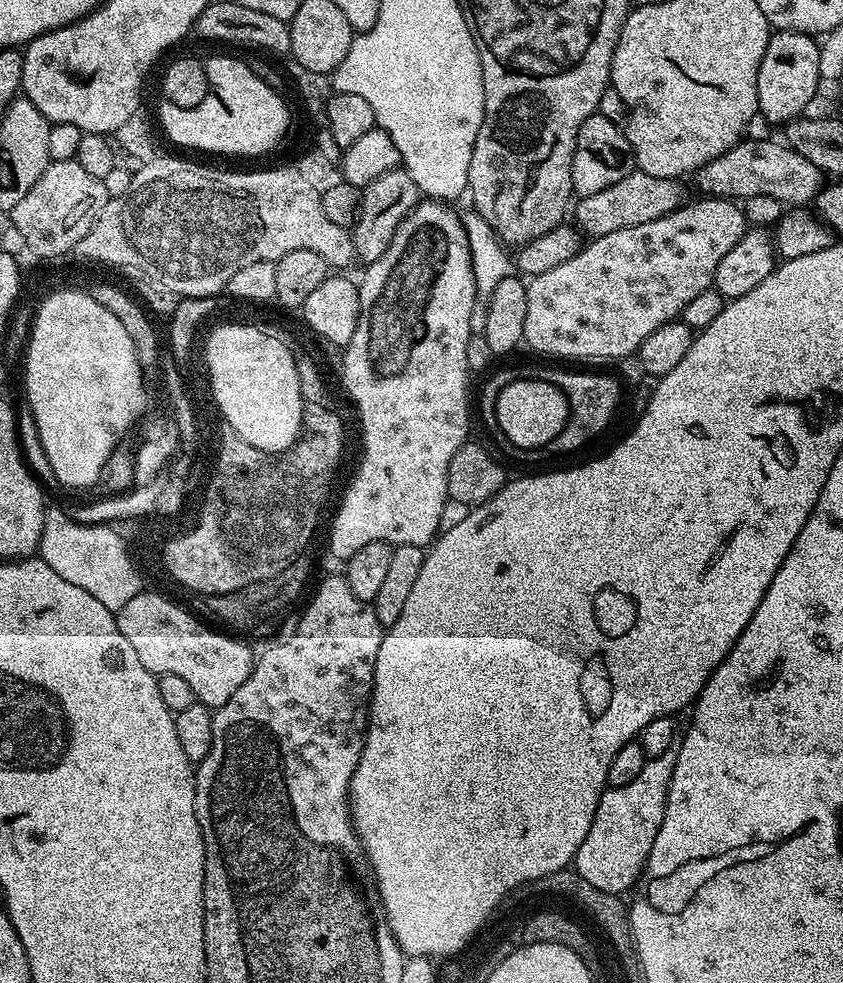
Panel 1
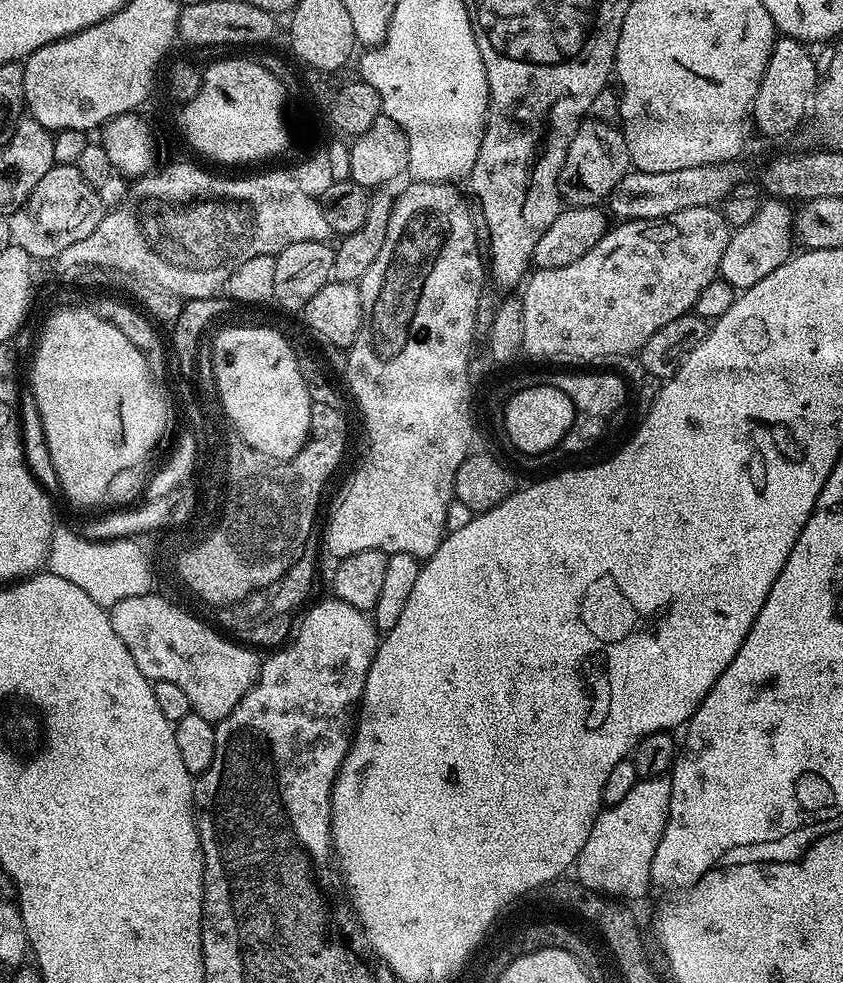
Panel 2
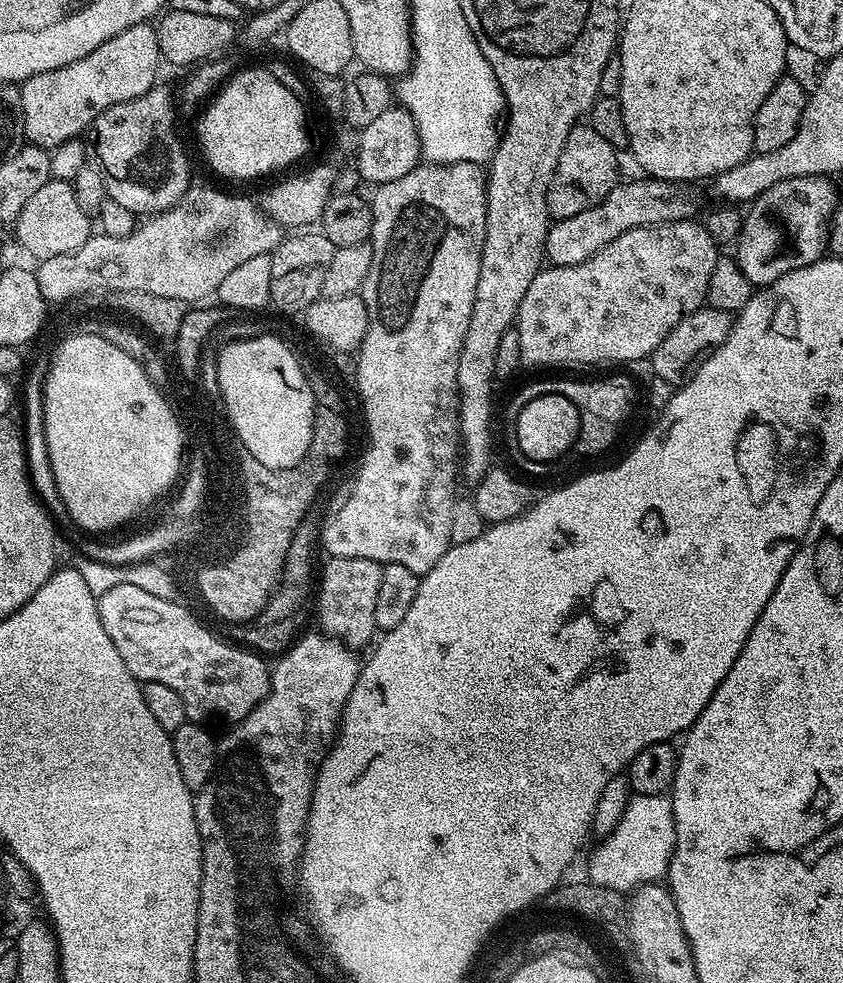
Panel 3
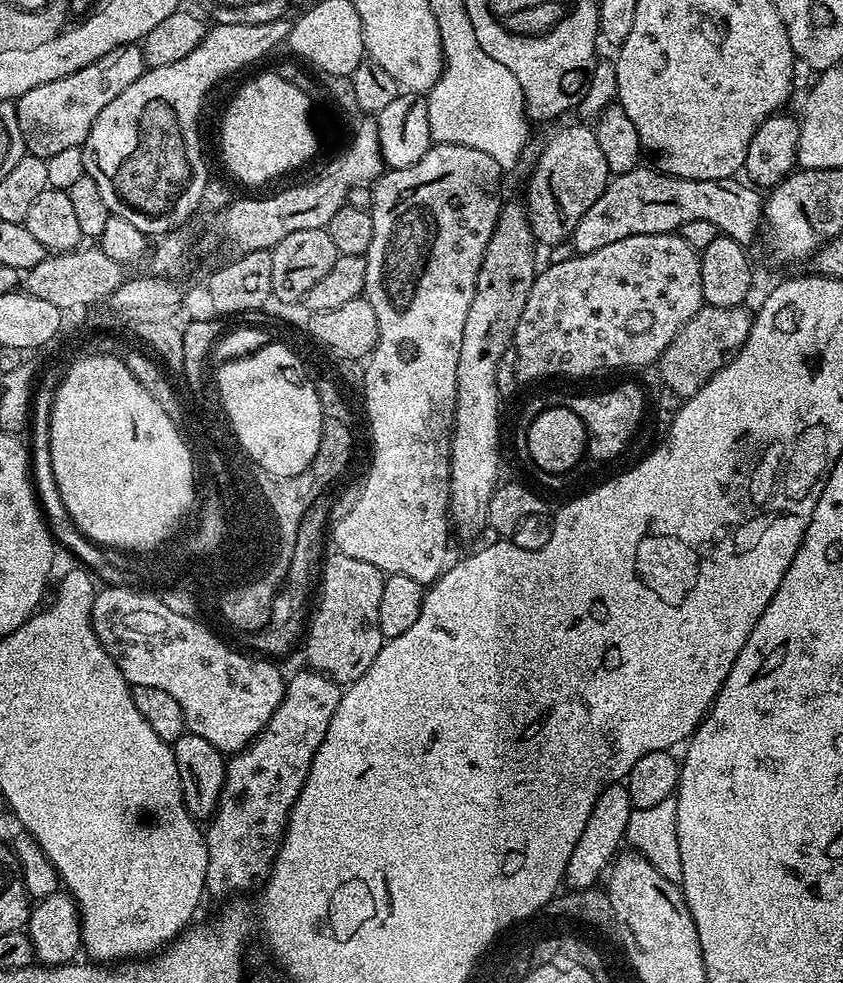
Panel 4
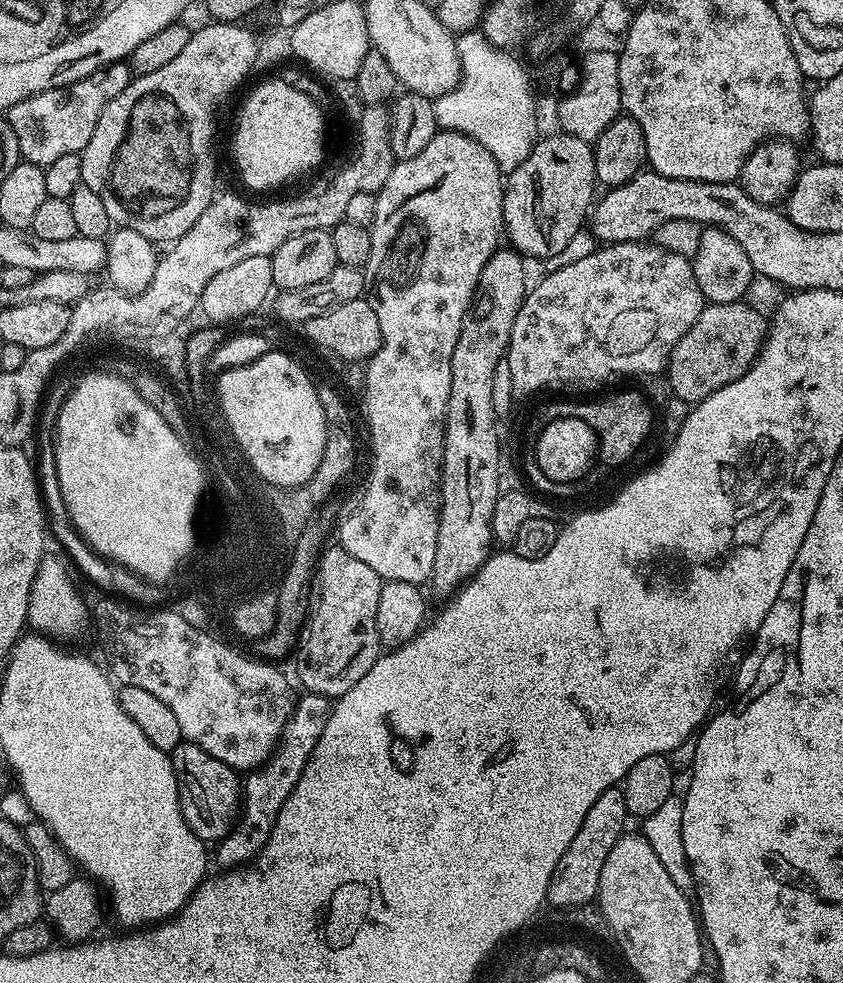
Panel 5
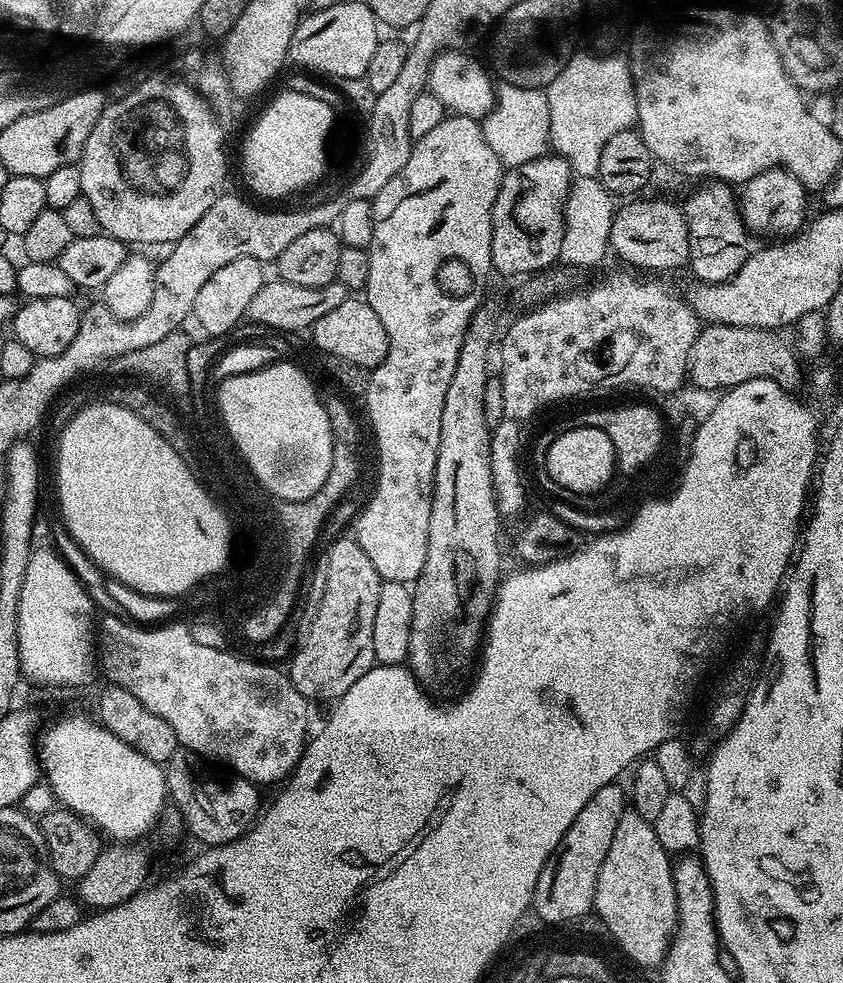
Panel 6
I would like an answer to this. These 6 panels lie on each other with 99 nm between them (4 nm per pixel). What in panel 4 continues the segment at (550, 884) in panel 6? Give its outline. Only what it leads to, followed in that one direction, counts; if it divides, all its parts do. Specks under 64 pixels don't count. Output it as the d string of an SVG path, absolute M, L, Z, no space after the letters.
M623 783L606 786L606 790L598 794L598 802L594 802L594 810L590 810L586 830L582 830L582 838L578 838L578 846L574 846L574 854L570 854L570 862L566 862L564 884L569 889L591 888L599 881L596 880L599 876L601 879L607 873L614 857L625 843L624 831L630 822L632 809L630 794Z

